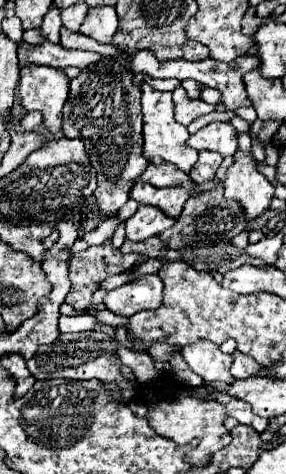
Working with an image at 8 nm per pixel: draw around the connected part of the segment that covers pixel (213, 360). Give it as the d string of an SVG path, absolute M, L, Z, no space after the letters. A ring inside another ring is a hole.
M199 341L195 345L183 347L181 355L187 361L187 365L195 373L199 373L207 383L225 381L231 385L235 381L235 377L229 373L233 357L221 353L221 349L209 341Z

